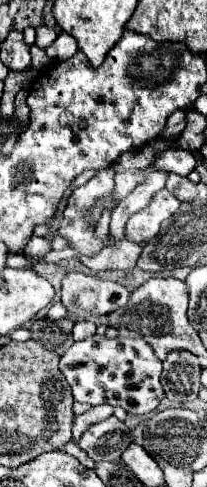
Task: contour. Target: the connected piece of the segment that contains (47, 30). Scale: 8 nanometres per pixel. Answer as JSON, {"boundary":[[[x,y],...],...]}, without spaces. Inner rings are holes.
{"boundary":[[[40,26],[40,28],[36,28],[36,46],[46,48],[46,46],[50,46],[56,40],[56,36],[58,36],[58,32],[54,28]]]}

